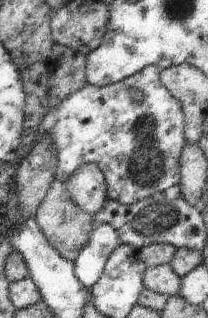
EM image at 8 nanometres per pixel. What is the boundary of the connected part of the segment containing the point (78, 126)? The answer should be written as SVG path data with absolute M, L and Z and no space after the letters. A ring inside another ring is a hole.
M148 66L138 71L134 75L123 79L122 81L107 85L107 86L95 86L92 84L86 84L82 86L78 91L68 95L64 98L62 103L56 107L49 108L42 120L42 125L39 125L39 139L43 138L46 134L51 135L53 146L57 155L57 170L55 171L55 179L66 183L68 176L80 165L86 162L96 164L100 171L104 174L107 183L107 197L117 201L118 203L129 206L130 204L137 204L140 200L150 197L154 194L162 194L165 189L181 183L180 175L180 154L183 145L187 142L183 134L183 121L185 115L183 114L179 101L176 101L174 97L171 97L170 92L161 84L159 78L160 68L158 66ZM131 90L137 90L141 93L141 100L137 102L133 100L131 96Z

